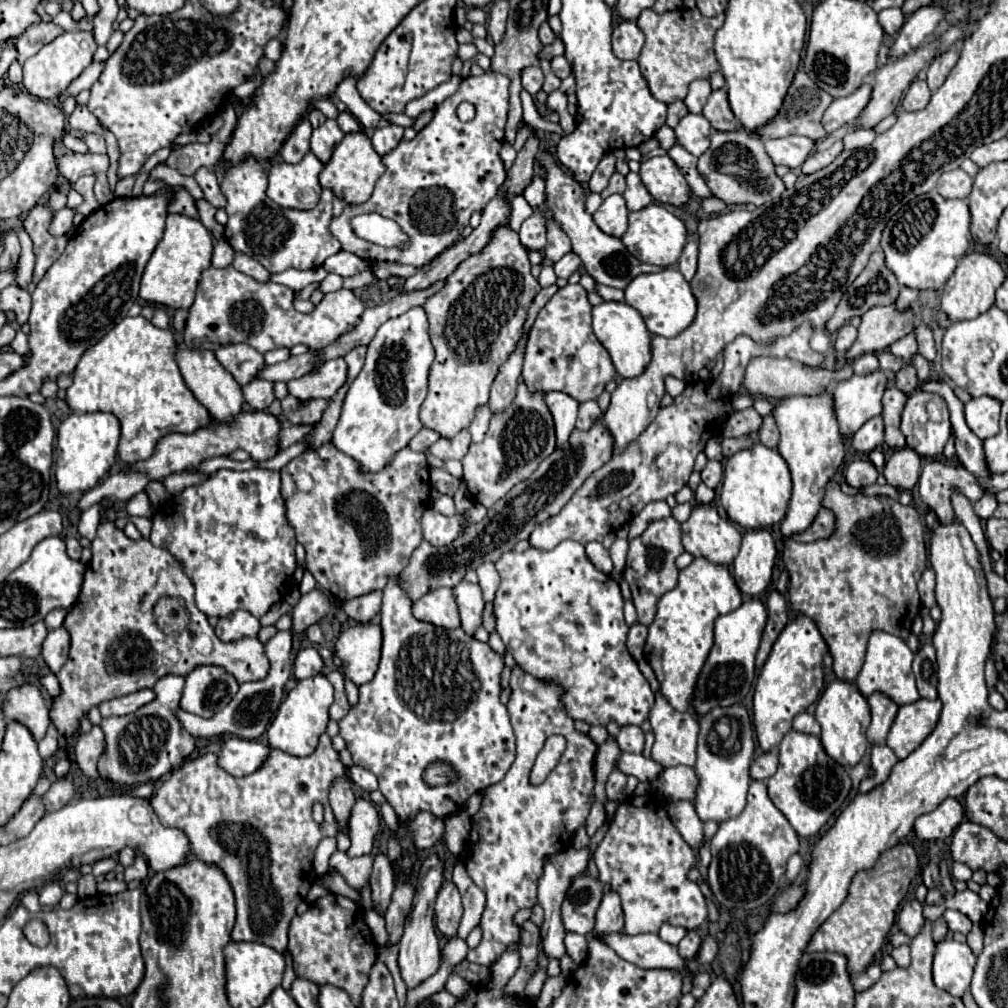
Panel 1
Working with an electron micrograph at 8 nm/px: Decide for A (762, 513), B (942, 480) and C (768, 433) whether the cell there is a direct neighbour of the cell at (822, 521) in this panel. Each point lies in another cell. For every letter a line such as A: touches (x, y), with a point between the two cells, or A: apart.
A: apart
B: apart
C: apart

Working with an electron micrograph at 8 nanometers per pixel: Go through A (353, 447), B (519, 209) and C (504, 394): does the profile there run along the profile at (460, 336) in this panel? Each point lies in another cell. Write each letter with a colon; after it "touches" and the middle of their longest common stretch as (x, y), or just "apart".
A: touches (430, 366)
B: touches (513, 230)
C: touches (501, 365)

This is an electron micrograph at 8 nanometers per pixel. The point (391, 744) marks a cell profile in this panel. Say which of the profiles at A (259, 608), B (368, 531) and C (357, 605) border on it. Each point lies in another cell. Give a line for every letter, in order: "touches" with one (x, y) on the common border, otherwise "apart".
A: apart
B: touches (387, 582)
C: touches (381, 601)

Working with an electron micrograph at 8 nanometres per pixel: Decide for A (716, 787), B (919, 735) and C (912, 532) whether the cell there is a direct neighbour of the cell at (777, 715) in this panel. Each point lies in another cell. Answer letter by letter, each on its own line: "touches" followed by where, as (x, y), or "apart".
A: touches (752, 725)
B: apart
C: touches (817, 628)

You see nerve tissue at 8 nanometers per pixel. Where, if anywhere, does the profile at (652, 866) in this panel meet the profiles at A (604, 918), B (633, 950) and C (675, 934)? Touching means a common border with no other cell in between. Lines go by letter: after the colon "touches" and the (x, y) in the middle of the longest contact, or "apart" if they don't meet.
A: touches (621, 906)
B: touches (639, 933)
C: touches (671, 924)

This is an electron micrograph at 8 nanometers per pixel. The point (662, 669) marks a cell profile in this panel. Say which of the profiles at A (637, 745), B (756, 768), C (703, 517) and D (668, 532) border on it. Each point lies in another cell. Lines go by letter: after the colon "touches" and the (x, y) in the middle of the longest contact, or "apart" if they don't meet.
A: apart
B: apart
C: touches (712, 562)
D: touches (661, 596)

